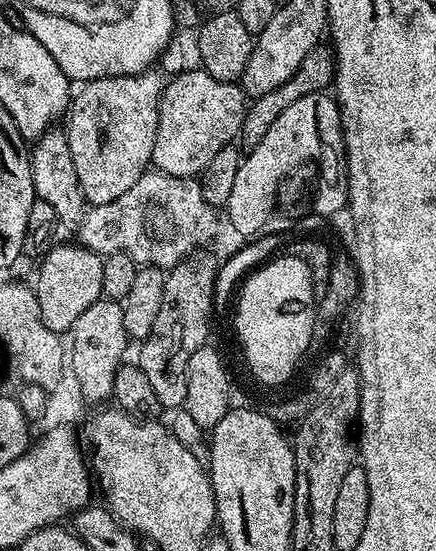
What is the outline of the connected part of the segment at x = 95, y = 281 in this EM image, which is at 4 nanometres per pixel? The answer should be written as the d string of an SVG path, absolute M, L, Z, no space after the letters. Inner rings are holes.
M79 242L63 243L53 247L39 260L40 272L36 275L36 283L34 282L34 290L38 297L38 310L42 312L42 321L46 325L46 329L57 333L71 332L74 321L78 321L78 317L82 317L83 311L90 309L90 305L94 305L94 301L98 301L104 294L102 289L103 258L95 255L90 249L80 246Z

